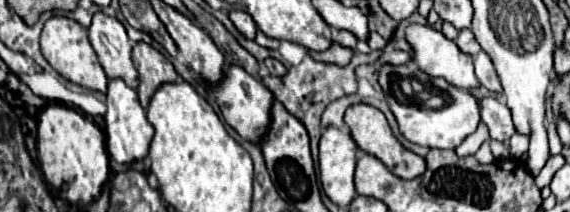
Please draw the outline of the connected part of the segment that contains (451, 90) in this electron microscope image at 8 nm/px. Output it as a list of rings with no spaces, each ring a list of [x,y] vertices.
[[[443,84],[443,92],[449,96],[449,102],[443,108],[437,108],[437,110],[417,106],[417,104],[403,106],[393,96],[387,98],[393,116],[397,118],[399,130],[409,142],[419,144],[419,146],[429,146],[429,148],[457,148],[469,134],[475,132],[475,128],[481,120],[479,100],[473,94],[469,94],[467,90],[459,90],[455,86],[445,86]]]

